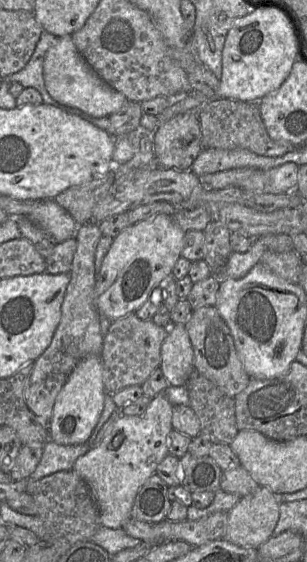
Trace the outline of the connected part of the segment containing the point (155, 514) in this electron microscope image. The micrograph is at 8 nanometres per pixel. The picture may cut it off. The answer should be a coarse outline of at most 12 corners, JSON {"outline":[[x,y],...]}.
{"outline":[[153,474],[136,495],[132,518],[160,523],[168,486]]}

